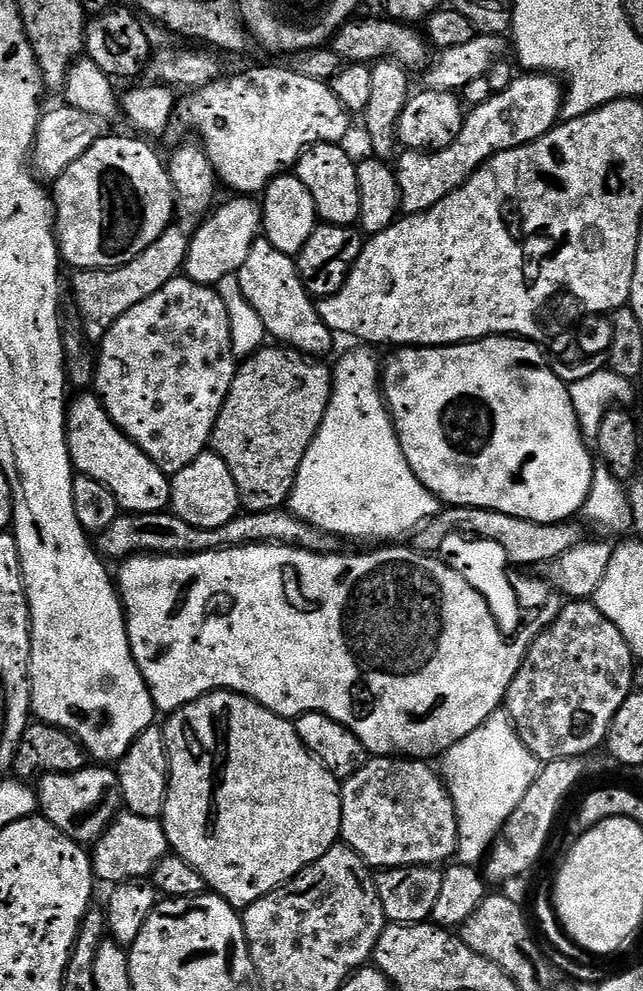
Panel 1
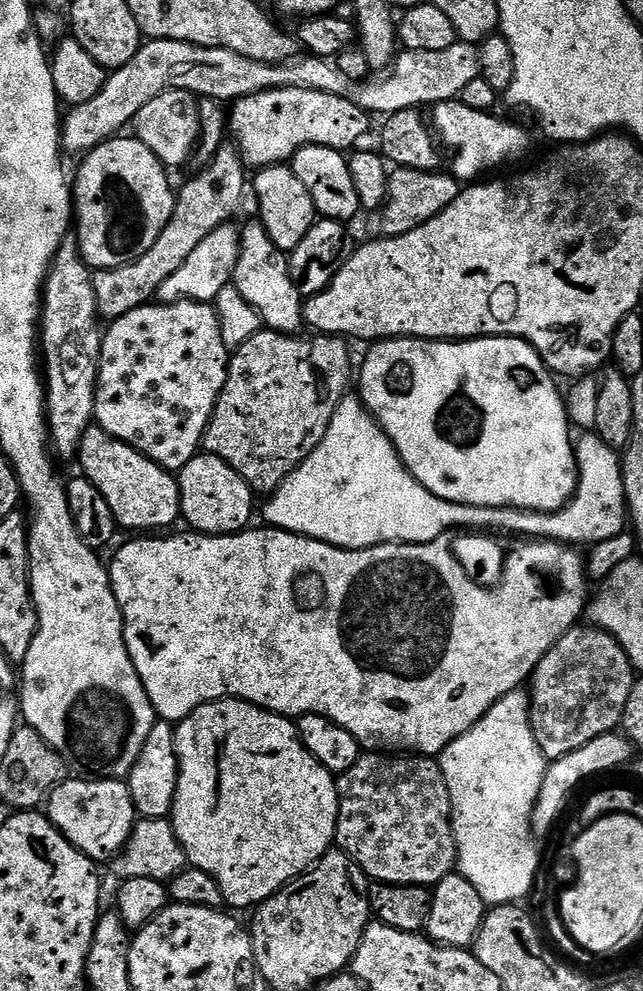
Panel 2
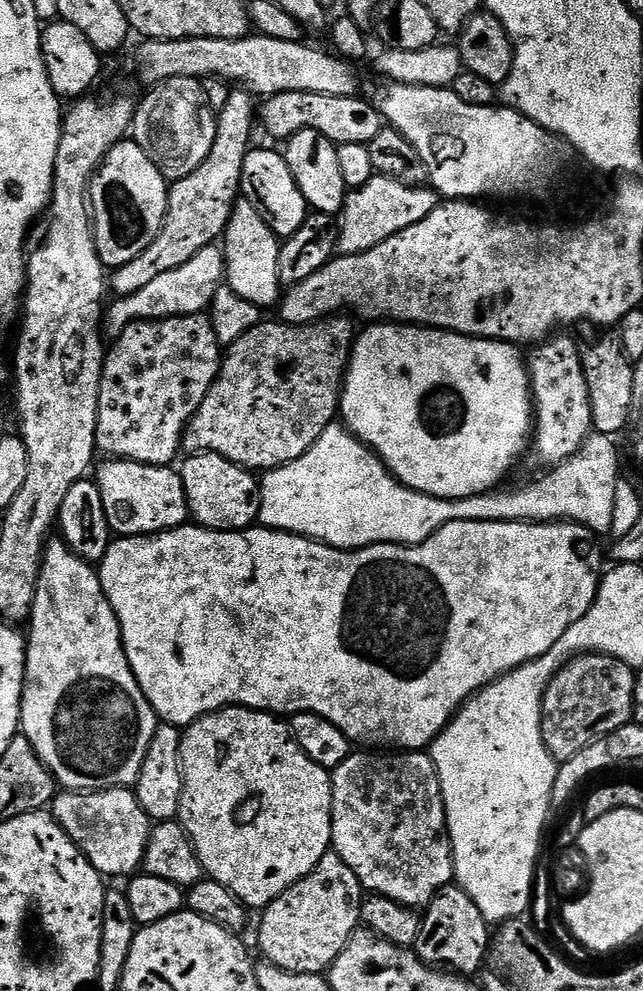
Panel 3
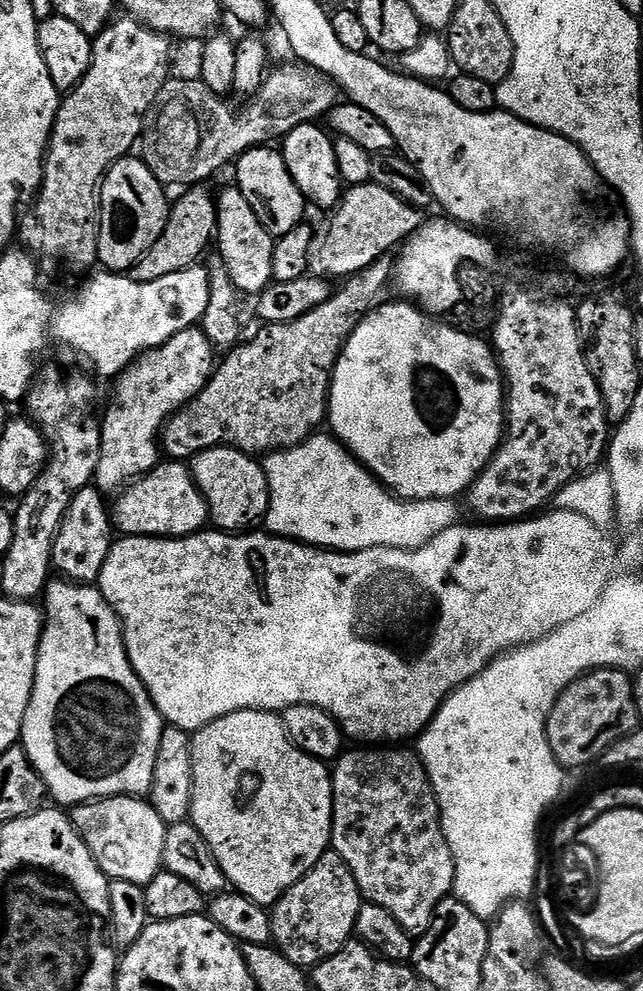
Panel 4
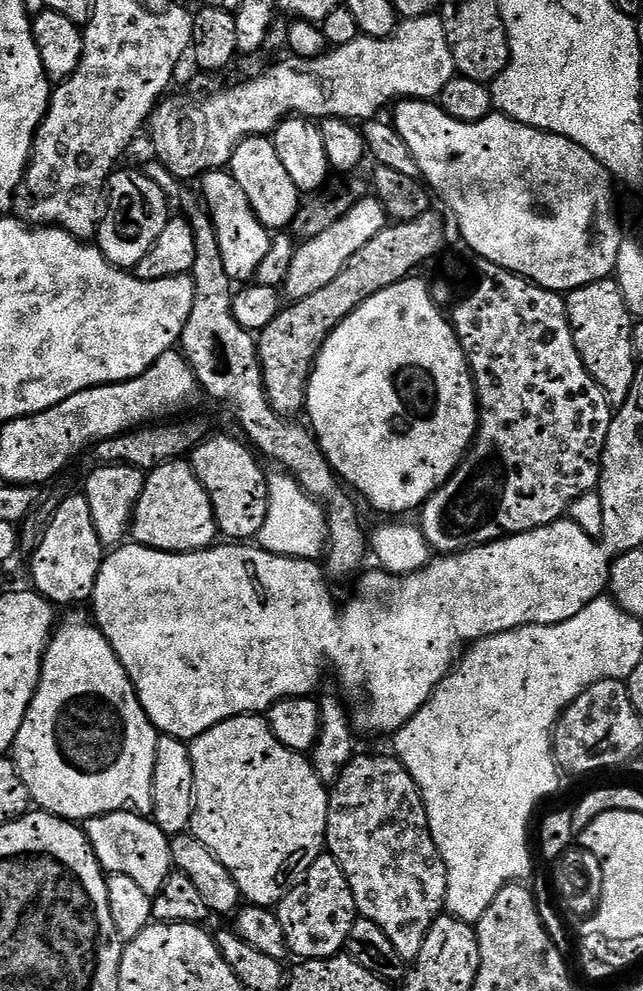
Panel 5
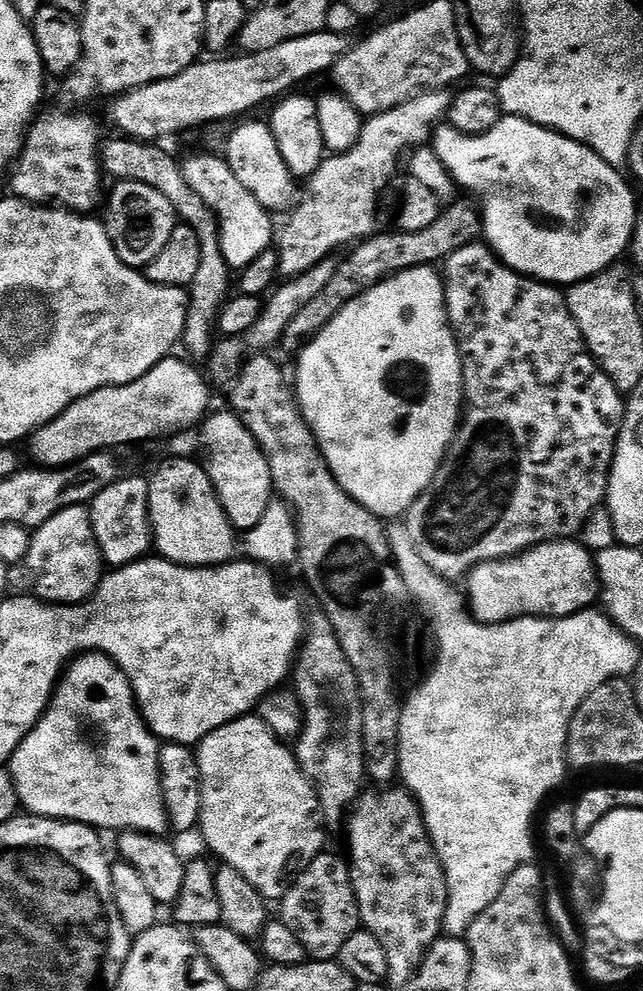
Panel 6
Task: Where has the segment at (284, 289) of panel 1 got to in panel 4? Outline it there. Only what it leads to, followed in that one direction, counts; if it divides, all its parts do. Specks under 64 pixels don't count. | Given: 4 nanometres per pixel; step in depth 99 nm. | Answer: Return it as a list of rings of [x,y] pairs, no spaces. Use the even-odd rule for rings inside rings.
[[[229,186],[216,201],[216,231],[218,233],[218,254],[223,258],[226,270],[234,282],[237,293],[252,292],[259,294],[273,283],[272,278],[272,245],[274,238],[262,226],[258,214],[246,202],[240,189]]]

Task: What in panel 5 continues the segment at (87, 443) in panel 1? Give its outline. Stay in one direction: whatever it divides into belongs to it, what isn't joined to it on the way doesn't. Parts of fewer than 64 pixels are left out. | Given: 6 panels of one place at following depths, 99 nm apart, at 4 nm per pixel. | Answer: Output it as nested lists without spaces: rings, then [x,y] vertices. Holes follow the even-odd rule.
[[[183,459],[169,460],[147,473],[144,489],[132,511],[130,536],[137,544],[163,552],[197,552],[217,543],[212,503],[191,463]]]

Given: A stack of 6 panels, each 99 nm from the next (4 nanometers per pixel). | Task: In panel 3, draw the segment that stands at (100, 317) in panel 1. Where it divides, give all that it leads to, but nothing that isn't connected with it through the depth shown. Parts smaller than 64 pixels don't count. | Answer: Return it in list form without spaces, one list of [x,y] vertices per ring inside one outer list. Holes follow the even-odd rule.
[[[233,90],[226,106],[218,110],[216,117],[216,137],[214,146],[210,146],[210,154],[206,154],[206,162],[194,170],[194,174],[186,174],[186,178],[175,181],[168,189],[168,213],[159,234],[134,258],[134,262],[126,262],[126,266],[115,269],[110,276],[110,288],[116,291],[117,297],[138,294],[154,278],[162,274],[170,274],[170,270],[178,270],[178,266],[186,266],[198,250],[216,244],[221,239],[230,222],[232,212],[241,199],[240,184],[245,183],[244,163],[253,147],[252,127],[258,124],[258,104],[251,92]]]

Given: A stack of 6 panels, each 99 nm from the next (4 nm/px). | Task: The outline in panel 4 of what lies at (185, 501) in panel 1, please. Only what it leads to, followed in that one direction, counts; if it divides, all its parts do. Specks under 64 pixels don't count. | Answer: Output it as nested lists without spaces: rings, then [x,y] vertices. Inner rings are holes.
[[[207,448],[190,461],[192,479],[208,504],[208,515],[217,529],[243,533],[268,515],[268,479],[261,461],[236,448]]]

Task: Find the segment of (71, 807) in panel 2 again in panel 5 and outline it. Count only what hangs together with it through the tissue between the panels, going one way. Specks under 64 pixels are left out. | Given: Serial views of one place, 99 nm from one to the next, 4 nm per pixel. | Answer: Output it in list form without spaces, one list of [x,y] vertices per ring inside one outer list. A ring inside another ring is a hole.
[[[131,810],[107,812],[83,821],[82,827],[105,873],[126,874],[126,878],[134,878],[148,896],[160,893],[174,868],[172,845],[170,837],[151,818]]]

